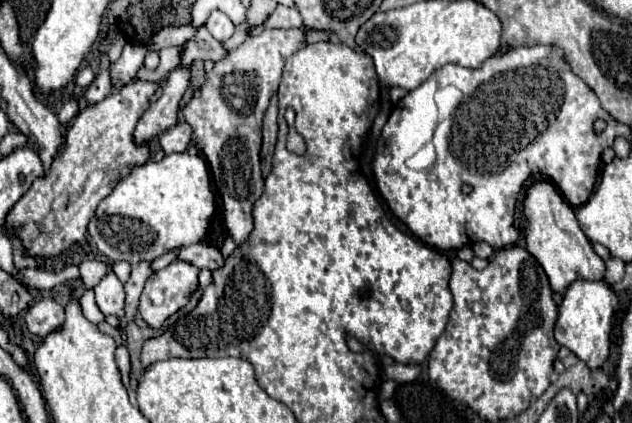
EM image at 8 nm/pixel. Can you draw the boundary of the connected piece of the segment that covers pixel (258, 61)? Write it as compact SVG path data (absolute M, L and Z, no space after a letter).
M295 27L263 29L249 35L237 49L229 51L215 63L213 71L207 73L201 95L191 99L181 109L183 119L193 129L191 141L201 149L207 163L211 163L209 167L213 181L223 201L225 225L237 245L251 233L251 209L263 193L263 177L259 167L261 121L271 97L279 89L285 59L301 47L305 47L305 31Z

